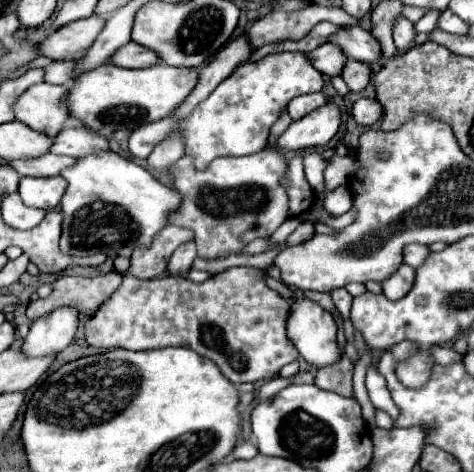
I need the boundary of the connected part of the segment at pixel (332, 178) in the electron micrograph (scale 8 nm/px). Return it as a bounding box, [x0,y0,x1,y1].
[324,156,356,192]

